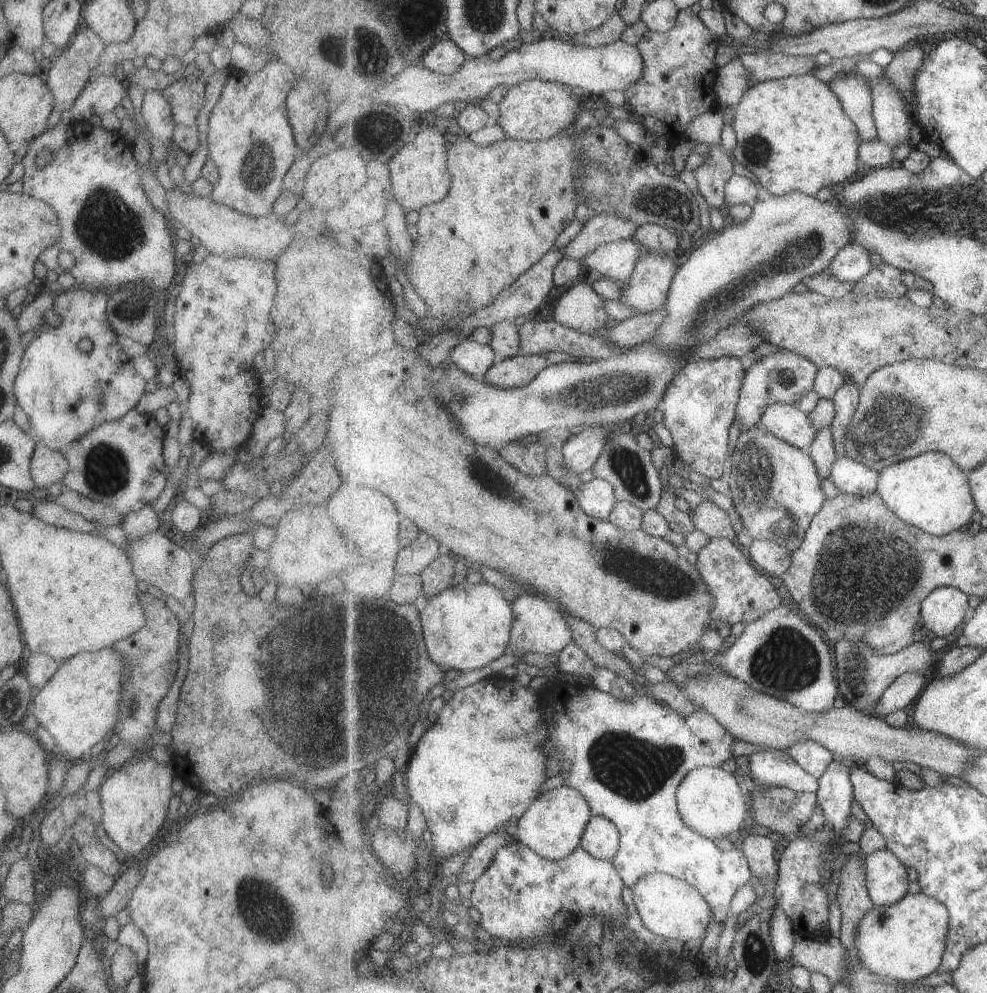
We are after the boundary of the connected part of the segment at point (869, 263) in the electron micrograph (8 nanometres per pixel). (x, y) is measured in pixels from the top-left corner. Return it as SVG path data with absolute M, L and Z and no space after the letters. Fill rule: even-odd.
M853 243L839 251L829 269L831 278L856 284L873 270L873 260L865 247Z

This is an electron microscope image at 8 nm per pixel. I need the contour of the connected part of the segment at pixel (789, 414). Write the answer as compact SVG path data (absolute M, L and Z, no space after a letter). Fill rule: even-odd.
M787 403L769 405L757 425L774 434L778 439L790 442L804 451L809 451L813 441L821 432L814 424L811 414L795 404Z

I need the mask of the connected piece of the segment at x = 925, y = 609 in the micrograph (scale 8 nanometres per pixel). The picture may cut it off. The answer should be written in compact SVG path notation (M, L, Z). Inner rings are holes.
M939 587L929 594L924 600L922 607L921 627L928 630L928 634L932 636L953 636L958 634L959 624L963 624L965 616L969 610L969 595L957 587Z

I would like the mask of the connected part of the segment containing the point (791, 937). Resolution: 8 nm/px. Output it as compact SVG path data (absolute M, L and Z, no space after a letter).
M774 906L767 926L771 928L772 941L780 960L785 960L792 955L797 932L793 930L793 924L783 910Z

